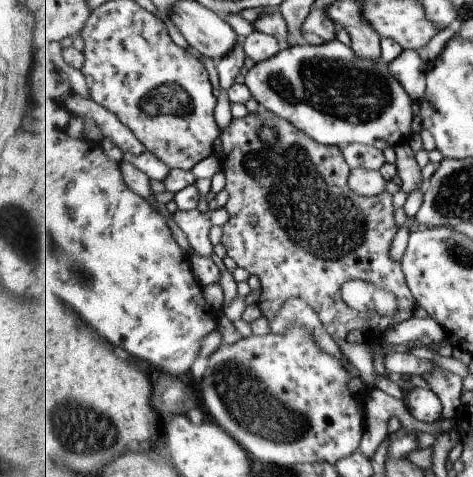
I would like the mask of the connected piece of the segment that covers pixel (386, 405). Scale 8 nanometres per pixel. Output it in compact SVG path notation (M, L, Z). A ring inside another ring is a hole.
M377 388L371 389L371 395L364 407L366 411L365 434L359 449L367 458L373 458L377 454L381 442L390 436L389 418L391 416L395 416L398 419L401 430L436 434L437 436L456 425L455 419L444 419L430 424L415 420L406 410L406 404L403 399L394 398L387 392Z

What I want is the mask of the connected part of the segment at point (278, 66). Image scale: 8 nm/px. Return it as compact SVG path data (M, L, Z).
M335 39L333 42L316 46L307 44L283 47L273 58L258 62L248 69L244 83L251 89L260 109L270 110L291 121L300 131L321 144L344 149L350 144L361 143L387 150L411 142L415 118L414 100L407 89L403 88L403 83L389 72L389 66L390 64L385 64L382 60L375 62L359 58L351 45L347 46Z

